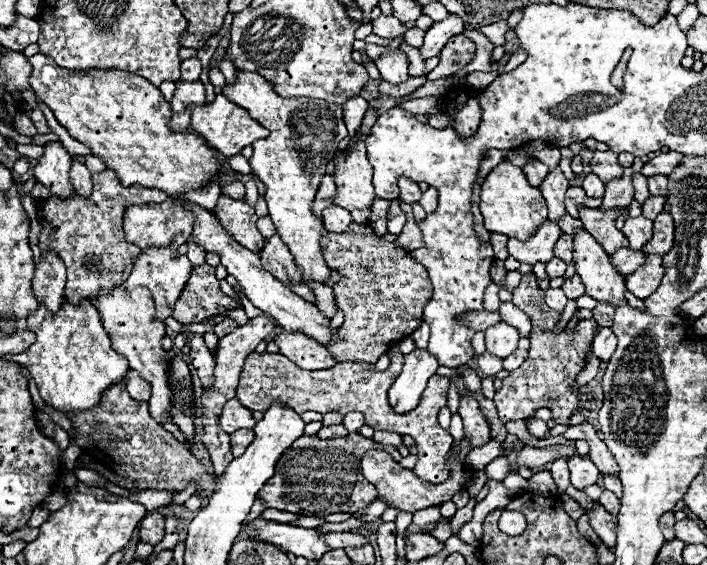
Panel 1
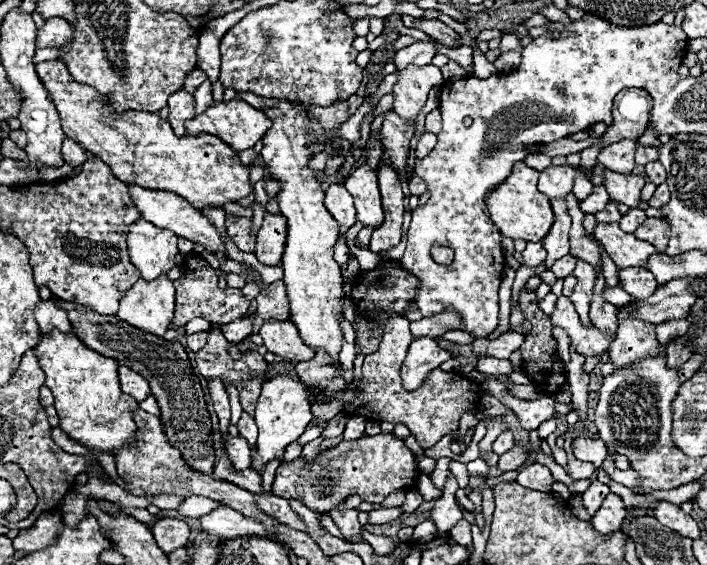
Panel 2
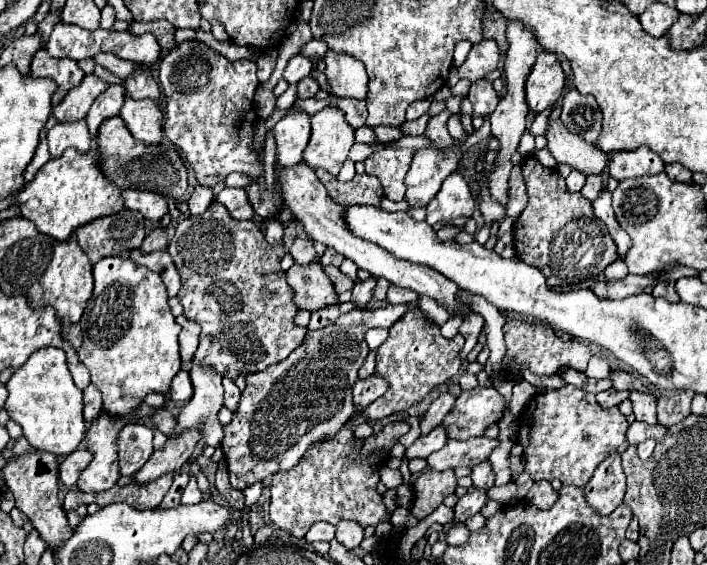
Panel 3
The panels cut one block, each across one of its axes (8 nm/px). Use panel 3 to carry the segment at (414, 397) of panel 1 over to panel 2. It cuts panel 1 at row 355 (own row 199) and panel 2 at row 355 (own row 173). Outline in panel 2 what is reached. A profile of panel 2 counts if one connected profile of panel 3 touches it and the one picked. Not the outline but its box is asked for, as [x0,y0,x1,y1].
[400,336,452,390]

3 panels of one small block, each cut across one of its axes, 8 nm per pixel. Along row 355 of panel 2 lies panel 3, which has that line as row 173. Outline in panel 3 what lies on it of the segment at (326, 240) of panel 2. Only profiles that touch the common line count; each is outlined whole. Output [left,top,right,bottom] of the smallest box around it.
[304,108,354,176]

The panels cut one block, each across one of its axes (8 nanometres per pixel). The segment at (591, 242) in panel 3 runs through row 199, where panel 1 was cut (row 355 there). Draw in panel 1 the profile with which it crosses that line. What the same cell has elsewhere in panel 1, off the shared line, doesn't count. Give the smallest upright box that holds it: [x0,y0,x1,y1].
[494,274,598,424]

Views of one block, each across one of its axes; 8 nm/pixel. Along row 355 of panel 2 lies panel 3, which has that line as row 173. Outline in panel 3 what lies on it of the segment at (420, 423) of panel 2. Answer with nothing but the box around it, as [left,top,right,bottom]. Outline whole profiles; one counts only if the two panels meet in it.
[366,150,414,202]

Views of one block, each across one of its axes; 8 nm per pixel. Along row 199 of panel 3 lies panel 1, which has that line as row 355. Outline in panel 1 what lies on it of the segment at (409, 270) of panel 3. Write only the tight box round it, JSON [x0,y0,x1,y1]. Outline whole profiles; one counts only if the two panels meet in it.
[274,332,334,370]

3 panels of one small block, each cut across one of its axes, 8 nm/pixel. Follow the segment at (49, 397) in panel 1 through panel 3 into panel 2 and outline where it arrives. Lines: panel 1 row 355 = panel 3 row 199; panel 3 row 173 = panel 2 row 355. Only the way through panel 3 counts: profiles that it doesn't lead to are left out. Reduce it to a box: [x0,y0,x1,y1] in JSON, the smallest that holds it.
[36,330,138,456]

